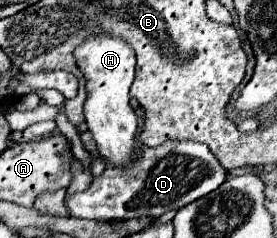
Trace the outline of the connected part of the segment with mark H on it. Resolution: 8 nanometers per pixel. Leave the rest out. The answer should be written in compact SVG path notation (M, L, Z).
M88 37L76 49L76 61L80 71L86 77L88 99L84 103L84 117L88 123L88 131L94 135L100 157L106 165L112 167L130 167L136 159L136 129L138 119L134 109L130 107L130 85L134 81L134 65L136 57L128 43L118 37Z

